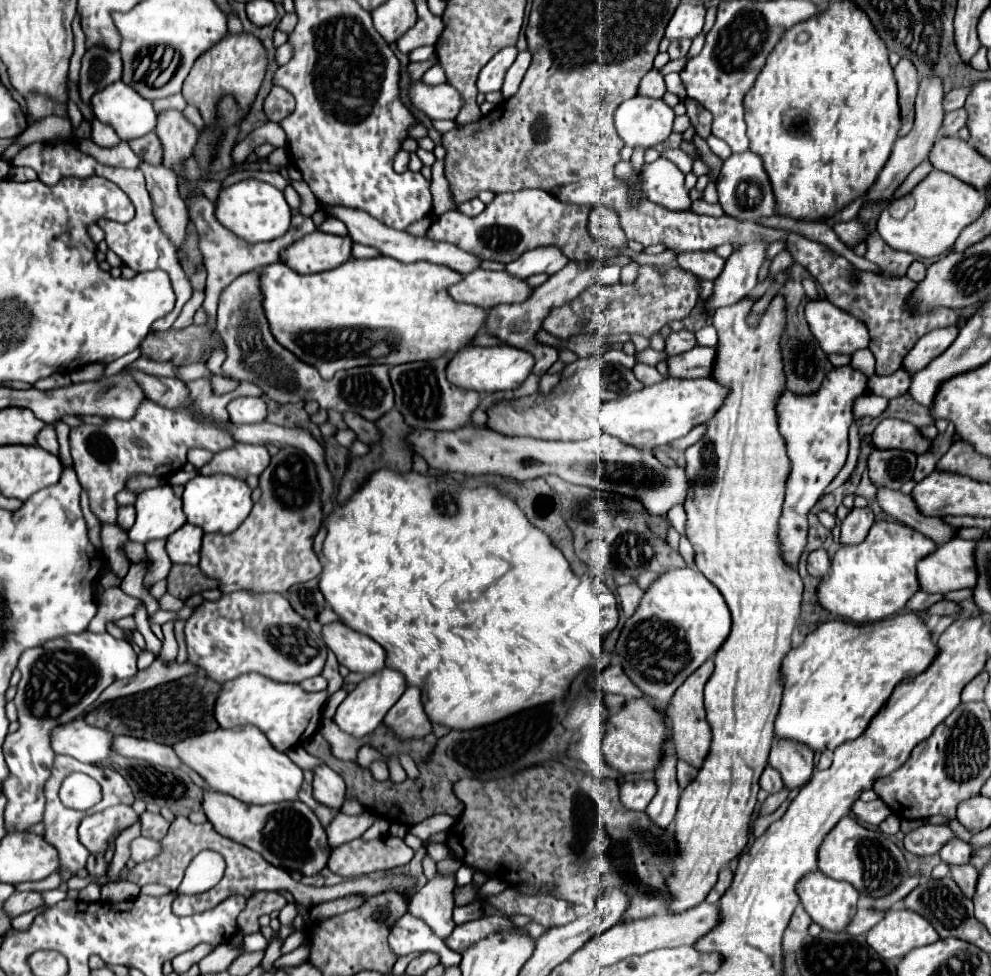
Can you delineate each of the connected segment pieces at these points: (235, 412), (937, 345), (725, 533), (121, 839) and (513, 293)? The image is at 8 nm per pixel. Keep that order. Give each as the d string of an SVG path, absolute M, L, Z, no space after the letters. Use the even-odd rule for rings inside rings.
M235 398L229 402L229 418L233 424L259 424L267 418L263 398Z
M953 326L945 328L945 330L933 330L929 334L925 334L905 356L901 368L909 372L909 376L913 376L915 372L923 370L933 358L937 358L937 354L943 354L953 338L957 336L957 330L953 330Z
M777 292L767 310L761 314L761 320L757 324L749 324L747 318L753 312L753 304L755 300L745 296L733 306L721 308L713 314L713 326L719 334L719 344L711 378L725 386L729 394L715 416L705 422L707 430L703 438L685 450L685 474L689 480L685 498L685 536L693 544L697 570L723 594L731 610L733 626L727 640L715 654L715 670L705 684L705 710L713 734L711 748L703 760L703 766L699 768L697 778L683 790L673 820L679 856L677 866L673 866L673 874L669 878L669 890L675 896L669 910L675 914L705 900L717 882L719 870L739 856L747 844L749 822L759 792L759 778L767 766L773 740L773 722L781 702L779 668L783 656L791 650L791 634L799 620L803 594L803 580L799 572L785 562L779 542L779 518L791 474L791 462L787 456L785 438L779 432L777 416L777 400L785 392L787 384L781 350L781 338L787 326L785 298L781 292Z
M138 820L131 827L124 830L116 839L114 856L107 872L109 882L117 882L119 880L122 869L126 867L130 859L129 844L140 835L140 821Z
M477 268L463 276L461 282L449 286L449 294L453 300L461 300L467 304L475 304L481 308L489 308L495 304L513 304L529 298L531 288L517 278L509 278L505 272L493 272Z

